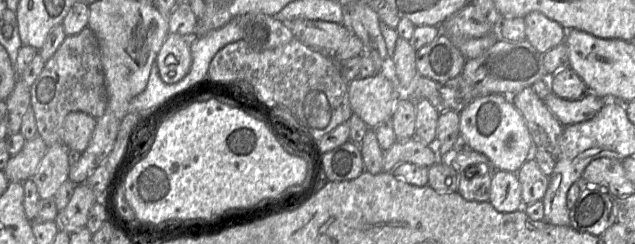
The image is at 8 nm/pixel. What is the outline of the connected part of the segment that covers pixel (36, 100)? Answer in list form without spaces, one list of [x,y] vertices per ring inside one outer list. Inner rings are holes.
[[[86,27],[78,34],[66,36],[56,52],[45,62],[41,73],[30,86],[30,105],[36,120],[37,134],[48,147],[61,142],[61,129],[69,113],[83,112],[95,119],[103,116],[107,107],[105,76],[99,42],[90,28]]]

